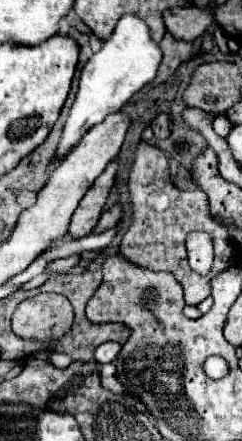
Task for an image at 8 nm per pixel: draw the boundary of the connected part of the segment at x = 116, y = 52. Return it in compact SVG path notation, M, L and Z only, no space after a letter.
M122 16L114 34L102 44L102 50L94 54L80 76L80 88L76 100L70 108L70 116L64 124L62 138L56 148L56 156L50 164L60 164L72 146L88 132L92 126L100 124L108 114L118 112L144 84L156 78L158 66L162 62L162 52L156 42L148 36L148 26L138 16Z

